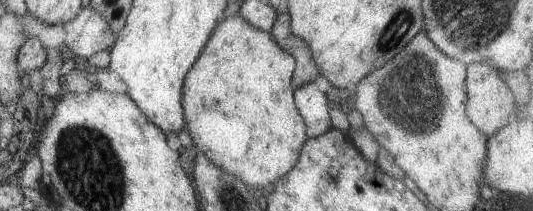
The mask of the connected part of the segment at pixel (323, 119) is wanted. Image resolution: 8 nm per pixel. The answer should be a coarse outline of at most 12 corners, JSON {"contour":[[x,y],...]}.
{"contour":[[315,82],[294,90],[306,136],[332,128],[333,103]]}

